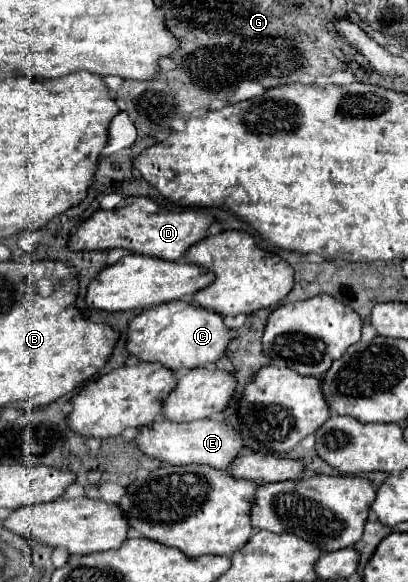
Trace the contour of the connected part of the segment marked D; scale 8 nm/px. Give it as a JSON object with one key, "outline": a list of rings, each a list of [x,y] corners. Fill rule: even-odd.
{"outline":[[[126,198],[114,210],[98,210],[88,220],[84,220],[80,228],[70,236],[68,248],[72,252],[124,248],[142,256],[146,254],[162,260],[180,260],[192,244],[206,238],[206,230],[212,222],[214,218],[204,212],[166,212],[158,208],[158,204],[150,198]]]}

